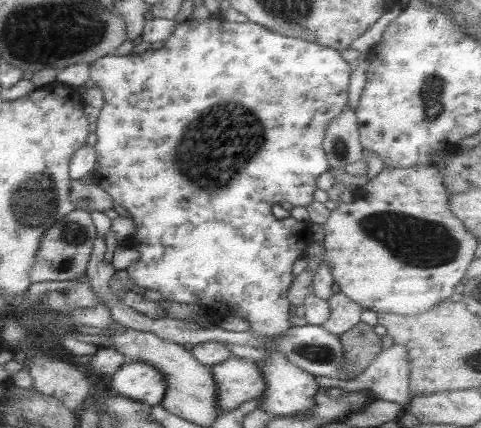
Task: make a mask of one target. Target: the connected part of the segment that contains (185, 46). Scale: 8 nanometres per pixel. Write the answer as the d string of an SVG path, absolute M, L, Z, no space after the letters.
M209 17L204 22L191 19L176 23L171 34L164 40L163 46L157 50L147 48L142 53L127 56L109 54L90 64L89 79L95 82L95 87L99 88L103 95L103 106L95 113L96 140L93 148L99 167L93 171L92 182L109 194L113 205L123 208L133 222L135 232L124 245L137 251L139 257L124 270L135 286L155 290L162 300L211 308L217 312L218 318L237 316L249 324L249 332L269 342L286 332L287 328L291 328L287 301L288 289L293 278L291 266L295 260L304 256L306 249L313 242L311 224L307 221L296 222L291 217L278 222L270 209L282 201L289 202L293 207L309 205L316 189L315 178L329 168L321 140L327 122L333 116L337 116L347 104L347 84L353 69L353 65L347 63L339 53L338 50L321 46L316 42L275 34L247 20L226 22L223 18L218 21Z

